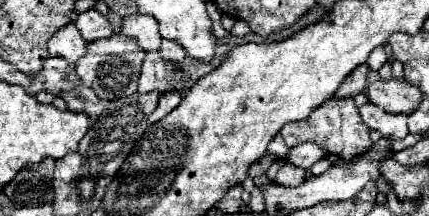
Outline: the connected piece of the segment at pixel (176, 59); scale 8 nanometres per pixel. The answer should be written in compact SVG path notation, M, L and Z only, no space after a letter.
M163 39L161 41L161 57L173 61L173 63L181 63L185 57L185 49L181 47L181 43L171 41L171 39Z

